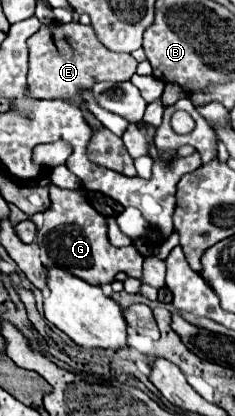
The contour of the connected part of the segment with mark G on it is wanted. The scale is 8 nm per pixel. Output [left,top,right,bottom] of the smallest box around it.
[37,185,143,285]

